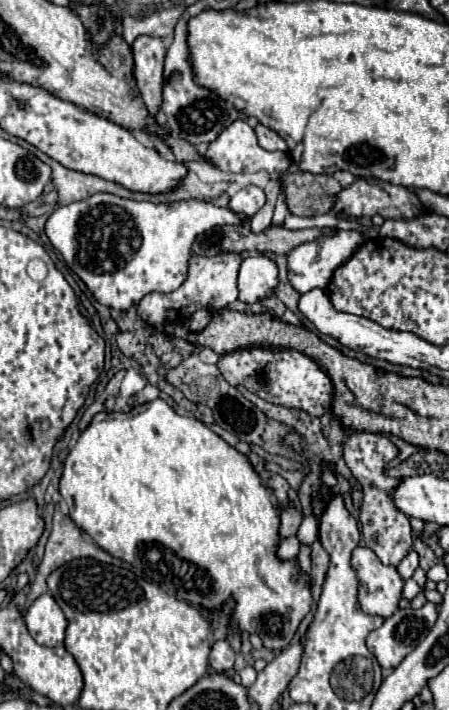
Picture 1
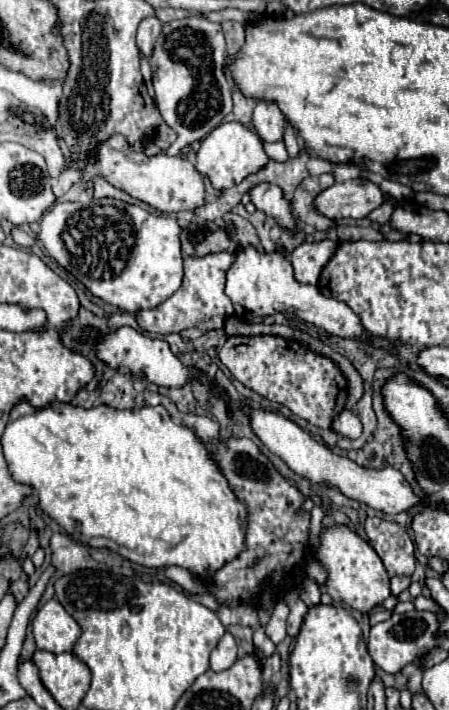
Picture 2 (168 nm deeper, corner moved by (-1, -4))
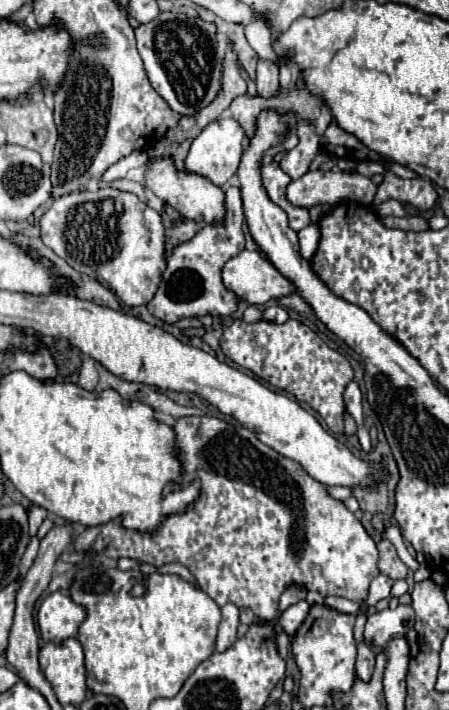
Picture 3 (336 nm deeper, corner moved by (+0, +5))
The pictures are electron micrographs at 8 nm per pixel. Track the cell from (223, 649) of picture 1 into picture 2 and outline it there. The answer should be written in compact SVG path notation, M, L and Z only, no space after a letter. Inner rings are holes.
M226 631L210 655L210 667L214 671L224 671L224 669L232 667L234 661L236 661L236 641L234 641L232 633Z

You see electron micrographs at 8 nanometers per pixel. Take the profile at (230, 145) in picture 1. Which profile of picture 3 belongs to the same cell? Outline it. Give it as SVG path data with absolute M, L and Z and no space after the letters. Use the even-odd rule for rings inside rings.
M223 116L223 118L213 120L193 140L191 150L185 158L185 170L201 174L201 176L209 178L213 184L223 186L239 168L239 162L241 162L241 156L243 156L243 138L245 138L245 130L241 128L241 124L235 118Z

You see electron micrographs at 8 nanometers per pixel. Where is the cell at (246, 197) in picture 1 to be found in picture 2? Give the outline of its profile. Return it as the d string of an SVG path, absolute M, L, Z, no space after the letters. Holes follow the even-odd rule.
M260 183L250 191L250 199L258 211L272 217L280 227L286 227L290 235L296 235L298 225L292 215L292 205L278 185Z

